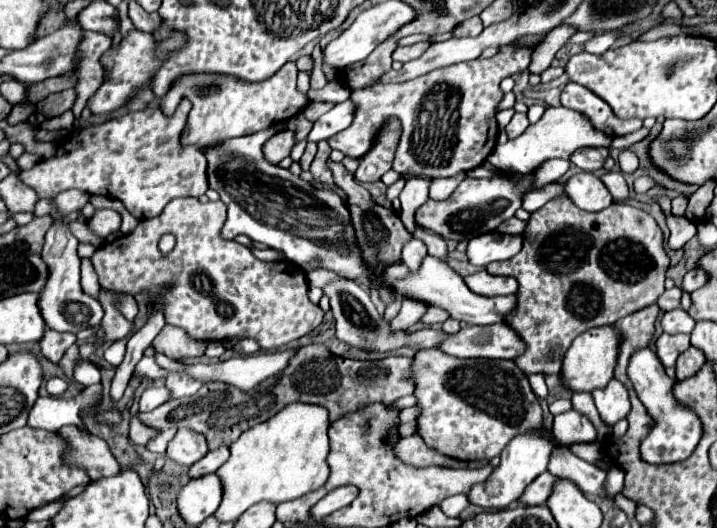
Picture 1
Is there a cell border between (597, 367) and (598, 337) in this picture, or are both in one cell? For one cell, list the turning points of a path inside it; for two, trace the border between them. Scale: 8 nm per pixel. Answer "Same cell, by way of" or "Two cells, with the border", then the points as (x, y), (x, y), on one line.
Same cell, by way of (597, 352)

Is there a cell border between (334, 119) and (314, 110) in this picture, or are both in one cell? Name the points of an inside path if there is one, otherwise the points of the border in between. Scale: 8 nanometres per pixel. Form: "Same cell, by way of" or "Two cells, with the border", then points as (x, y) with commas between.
Two cells, with the border (313, 123), (315, 123), (321, 116), (323, 116), (323, 114), (326, 114), (327, 112), (329, 112), (329, 110), (332, 110), (336, 105)

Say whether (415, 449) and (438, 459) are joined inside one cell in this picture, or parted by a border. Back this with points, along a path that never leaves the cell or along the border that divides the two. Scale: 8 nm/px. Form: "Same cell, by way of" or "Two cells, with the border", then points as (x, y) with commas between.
Same cell, by way of (425, 455)

